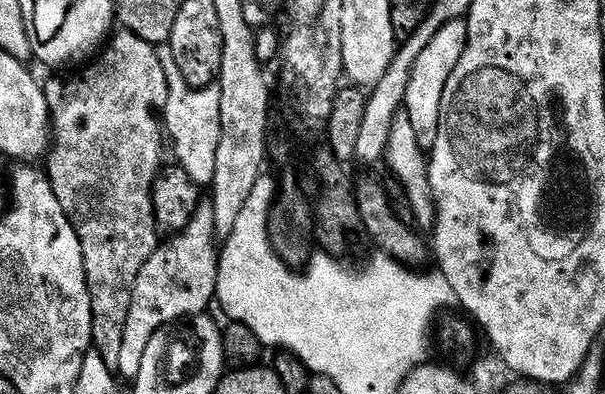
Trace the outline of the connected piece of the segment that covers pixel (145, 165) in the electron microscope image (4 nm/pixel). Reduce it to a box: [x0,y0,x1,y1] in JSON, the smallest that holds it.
[43,30,167,366]

